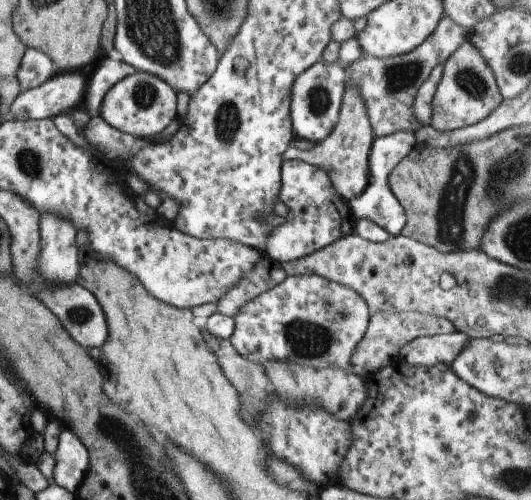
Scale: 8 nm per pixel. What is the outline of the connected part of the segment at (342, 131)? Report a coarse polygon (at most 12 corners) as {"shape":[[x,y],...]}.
{"shape":[[351,85],[328,136],[283,160],[325,170],[346,201],[369,183],[375,136]]}

